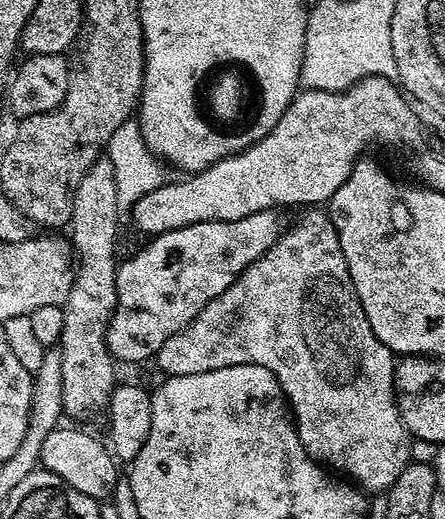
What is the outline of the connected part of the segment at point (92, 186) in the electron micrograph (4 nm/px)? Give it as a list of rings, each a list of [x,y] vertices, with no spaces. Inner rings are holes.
[[[101,158],[86,170],[82,182],[74,190],[74,210],[70,221],[70,246],[74,251],[74,277],[70,294],[62,306],[62,338],[58,351],[62,358],[63,415],[69,421],[88,420],[105,411],[117,383],[117,361],[106,346],[106,330],[116,309],[116,231],[122,209],[118,202],[118,186],[114,182],[114,166]]]

